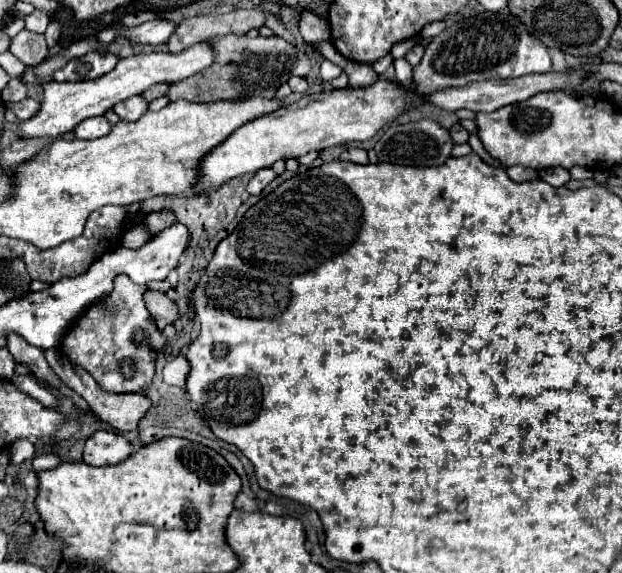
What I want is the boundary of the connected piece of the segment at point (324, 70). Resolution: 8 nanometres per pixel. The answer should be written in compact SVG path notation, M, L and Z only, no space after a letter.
M323 59L323 63L321 63L321 79L327 83L327 81L339 77L339 75L341 75L341 67L331 63L331 61L327 61L327 59Z

